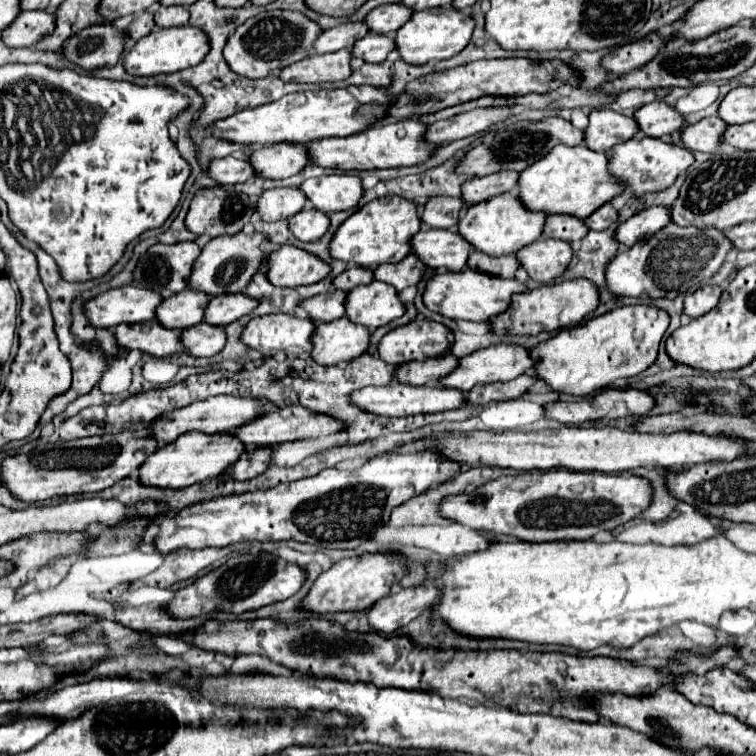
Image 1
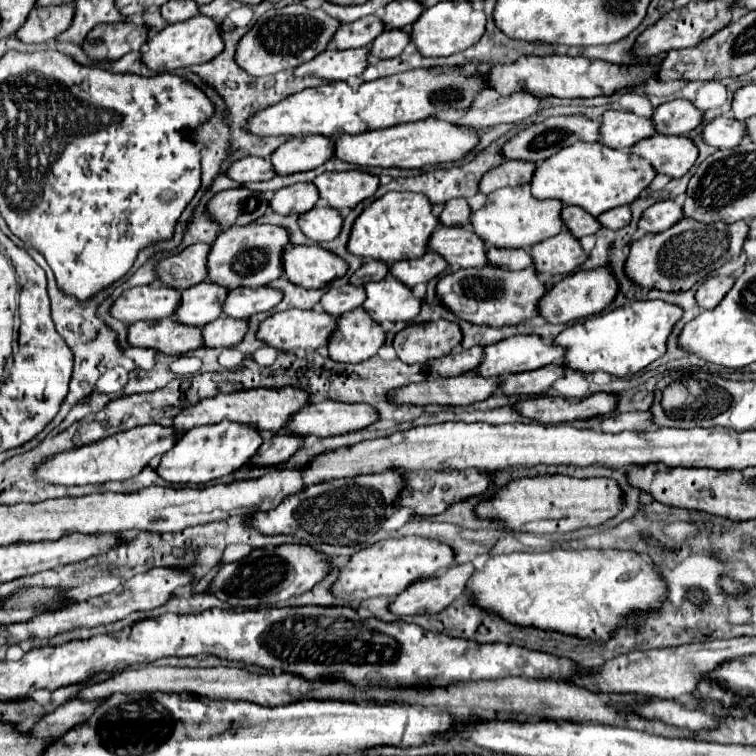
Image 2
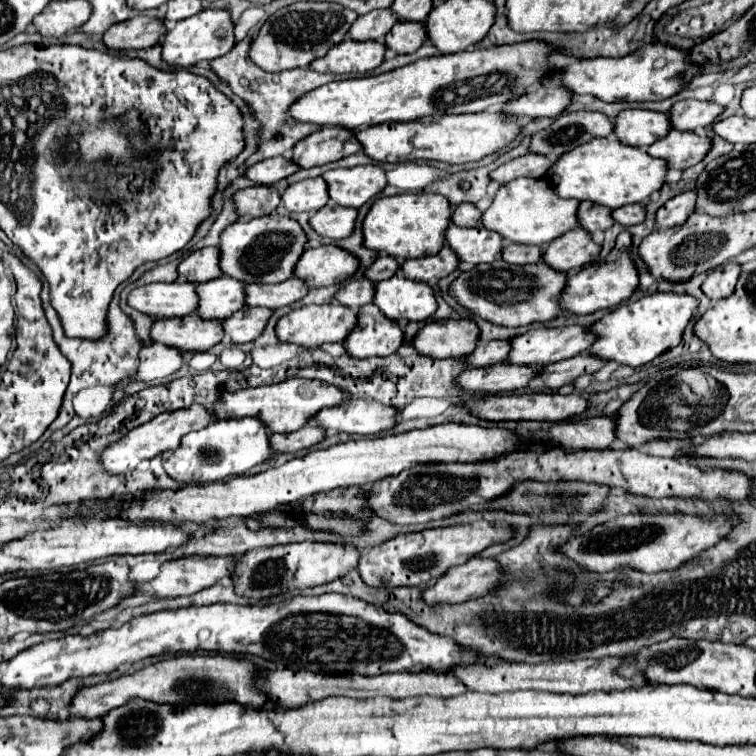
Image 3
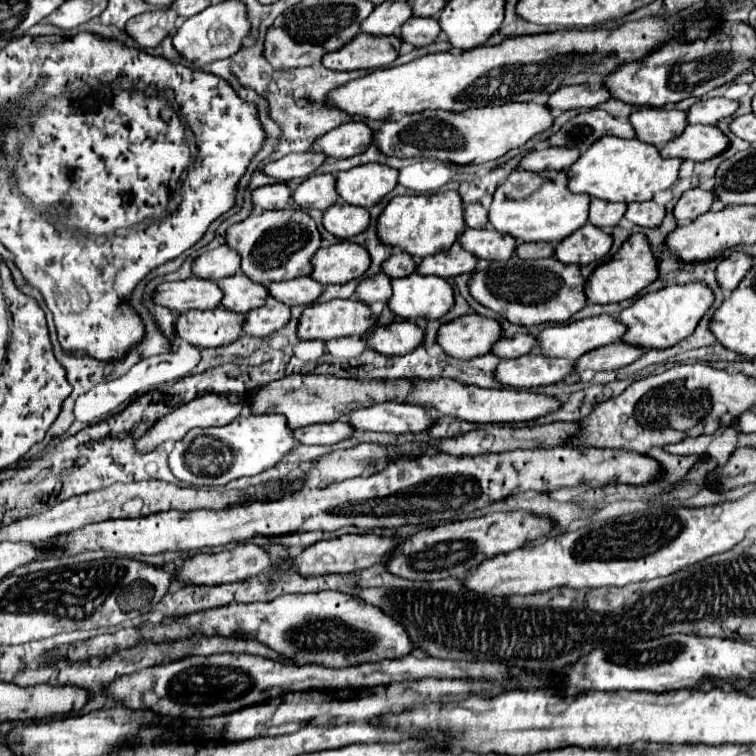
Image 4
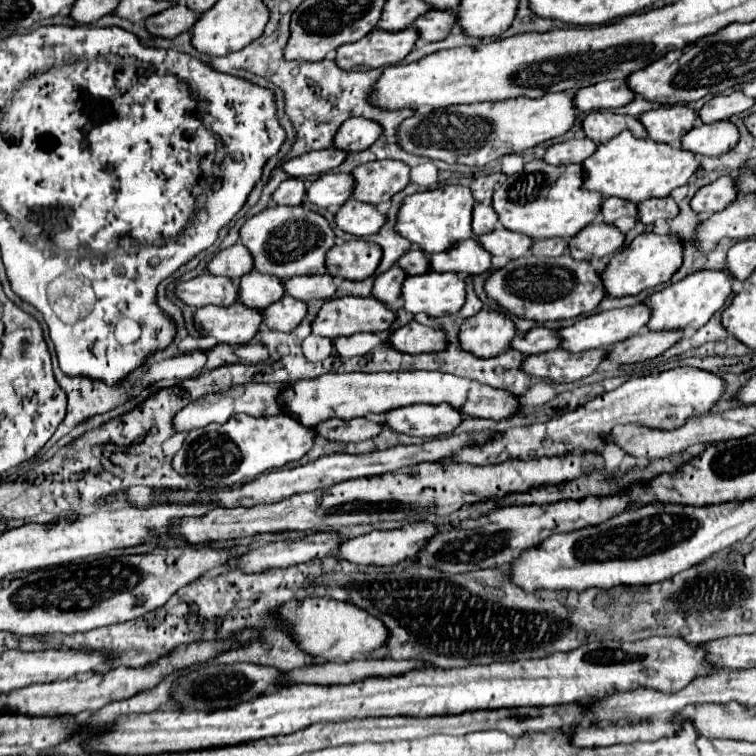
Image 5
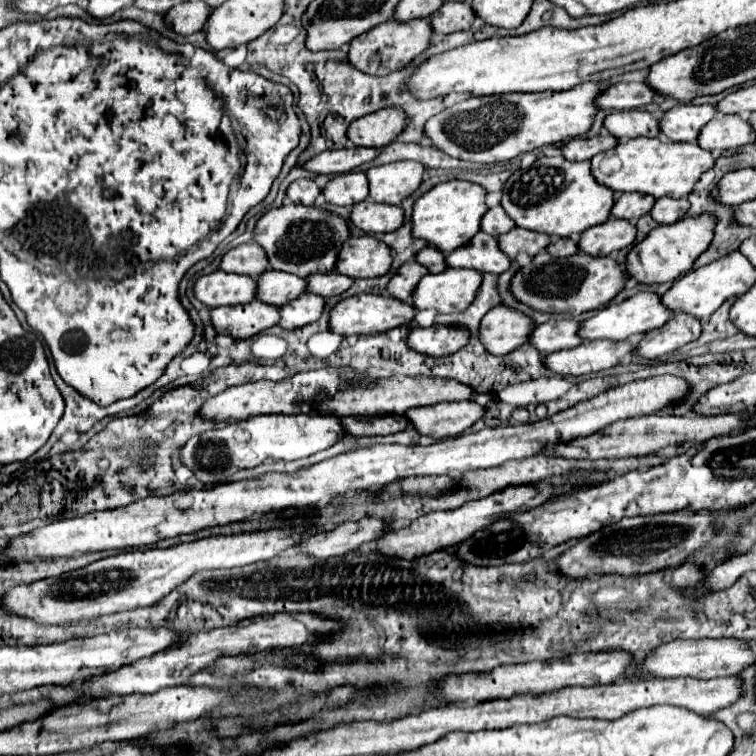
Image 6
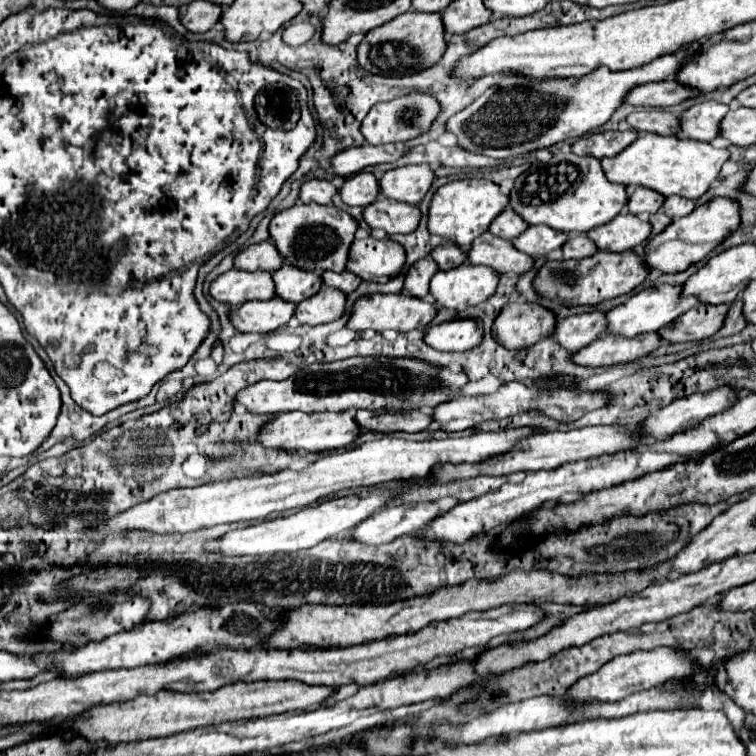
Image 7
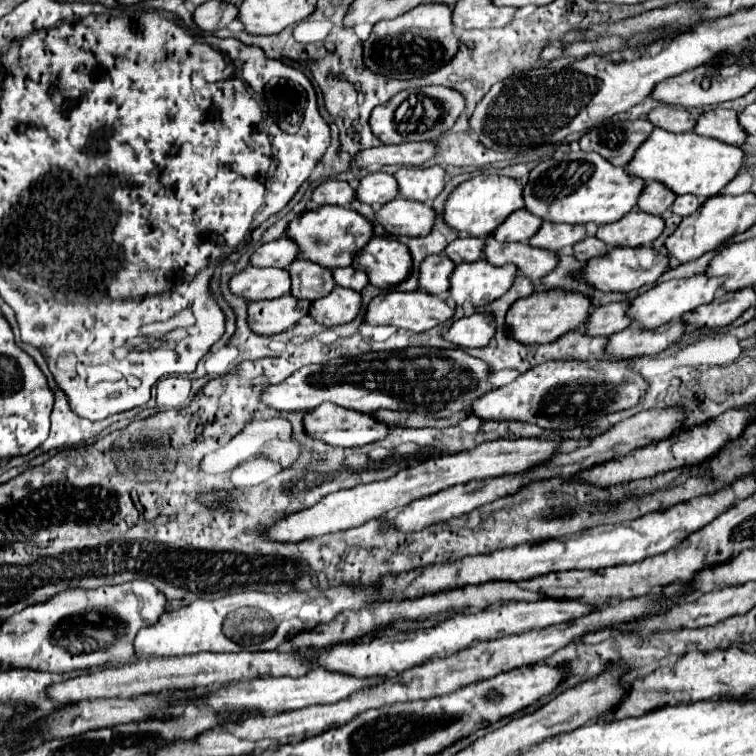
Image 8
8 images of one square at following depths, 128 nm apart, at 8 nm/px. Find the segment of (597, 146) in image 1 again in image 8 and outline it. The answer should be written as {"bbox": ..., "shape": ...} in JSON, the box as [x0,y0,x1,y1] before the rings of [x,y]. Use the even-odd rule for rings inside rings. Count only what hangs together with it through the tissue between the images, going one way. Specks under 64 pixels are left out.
{"bbox":[694,108,748,146],"shape":[[[714,108],[704,112],[698,118],[694,132],[700,136],[722,140],[726,144],[734,144],[734,146],[746,144],[746,138],[748,138],[746,130],[740,126],[738,112],[724,110],[724,108]]]}

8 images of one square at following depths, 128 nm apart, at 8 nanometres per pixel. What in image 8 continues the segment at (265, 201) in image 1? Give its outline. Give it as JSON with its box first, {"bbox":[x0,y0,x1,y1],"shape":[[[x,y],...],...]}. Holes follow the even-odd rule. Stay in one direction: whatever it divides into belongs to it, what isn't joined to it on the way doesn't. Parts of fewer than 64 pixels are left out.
{"bbox":[356,172,398,204],"shape":[[[374,172],[360,180],[356,188],[356,198],[366,204],[388,204],[390,200],[398,198],[398,182],[394,176],[386,172]]]}

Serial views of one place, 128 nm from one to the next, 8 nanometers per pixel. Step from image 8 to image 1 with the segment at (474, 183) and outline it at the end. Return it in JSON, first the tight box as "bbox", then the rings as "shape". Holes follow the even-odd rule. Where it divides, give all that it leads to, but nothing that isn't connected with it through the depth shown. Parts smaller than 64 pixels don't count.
{"bbox":[330,196,422,268],"shape":[[[386,196],[372,200],[358,212],[354,212],[334,234],[334,242],[330,242],[330,254],[336,260],[344,260],[348,264],[358,264],[366,268],[376,268],[384,262],[400,262],[410,252],[410,240],[414,232],[420,232],[422,220],[418,214],[418,204],[398,196]]]}

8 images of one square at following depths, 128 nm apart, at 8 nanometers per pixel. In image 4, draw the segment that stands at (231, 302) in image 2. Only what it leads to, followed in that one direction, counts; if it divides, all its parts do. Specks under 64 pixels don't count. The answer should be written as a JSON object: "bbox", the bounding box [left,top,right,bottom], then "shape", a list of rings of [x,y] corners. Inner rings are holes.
{"bbox":[268,276,324,306],"shape":[[[302,276],[294,280],[272,282],[268,284],[268,290],[270,290],[270,296],[274,296],[276,300],[282,300],[288,306],[300,306],[300,304],[308,306],[320,298],[324,286],[310,276]]]}

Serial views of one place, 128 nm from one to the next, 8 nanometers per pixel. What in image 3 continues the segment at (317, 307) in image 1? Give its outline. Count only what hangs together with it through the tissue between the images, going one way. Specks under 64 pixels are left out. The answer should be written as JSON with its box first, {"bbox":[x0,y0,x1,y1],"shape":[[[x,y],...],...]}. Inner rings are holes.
{"bbox":[336,278,376,310],"shape":[[[356,278],[340,288],[336,300],[352,310],[358,310],[360,306],[370,304],[374,300],[374,292],[376,292],[376,284],[372,280]]]}

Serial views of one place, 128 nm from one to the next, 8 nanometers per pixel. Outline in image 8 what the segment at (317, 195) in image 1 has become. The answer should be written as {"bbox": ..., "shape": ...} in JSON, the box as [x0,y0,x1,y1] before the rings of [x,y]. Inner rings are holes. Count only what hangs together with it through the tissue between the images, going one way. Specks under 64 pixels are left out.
{"bbox":[394,166,446,202],"shape":[[[402,166],[394,178],[400,186],[400,196],[418,202],[432,202],[446,184],[446,170],[442,166]]]}

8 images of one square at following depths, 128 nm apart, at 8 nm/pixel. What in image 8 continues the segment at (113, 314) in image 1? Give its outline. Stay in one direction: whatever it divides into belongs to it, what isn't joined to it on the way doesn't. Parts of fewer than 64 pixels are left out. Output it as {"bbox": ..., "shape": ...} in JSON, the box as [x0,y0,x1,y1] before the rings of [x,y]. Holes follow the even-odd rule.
{"bbox":[230,266,290,300],"shape":[[[248,266],[230,280],[230,290],[246,300],[278,298],[290,292],[290,274],[284,268],[256,268]]]}

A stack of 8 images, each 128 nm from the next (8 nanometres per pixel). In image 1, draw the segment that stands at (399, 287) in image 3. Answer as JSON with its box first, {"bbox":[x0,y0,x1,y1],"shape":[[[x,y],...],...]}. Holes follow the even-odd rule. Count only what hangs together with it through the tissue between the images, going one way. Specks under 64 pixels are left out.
{"bbox":[346,280,406,330],"shape":[[[372,280],[366,286],[352,288],[346,300],[346,316],[370,330],[376,330],[400,316],[404,316],[406,306],[398,298],[398,292],[390,284]]]}

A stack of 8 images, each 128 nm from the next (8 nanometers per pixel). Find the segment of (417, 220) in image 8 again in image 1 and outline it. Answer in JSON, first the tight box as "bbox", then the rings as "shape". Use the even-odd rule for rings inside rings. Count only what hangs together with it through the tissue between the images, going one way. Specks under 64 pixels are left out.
{"bbox":[288,208,330,242],"shape":[[[304,208],[302,212],[298,212],[296,216],[288,218],[288,226],[290,232],[302,240],[302,242],[314,242],[318,238],[322,238],[328,228],[330,228],[330,218],[326,212],[316,210],[316,208]]]}

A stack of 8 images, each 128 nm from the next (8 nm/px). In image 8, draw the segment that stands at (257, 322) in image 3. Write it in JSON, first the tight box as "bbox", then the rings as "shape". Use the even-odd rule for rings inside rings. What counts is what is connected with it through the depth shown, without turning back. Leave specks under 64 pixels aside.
{"bbox":[310,286,362,326],"shape":[[[336,286],[326,298],[314,300],[310,316],[324,326],[340,326],[352,322],[362,310],[362,294],[352,288]]]}

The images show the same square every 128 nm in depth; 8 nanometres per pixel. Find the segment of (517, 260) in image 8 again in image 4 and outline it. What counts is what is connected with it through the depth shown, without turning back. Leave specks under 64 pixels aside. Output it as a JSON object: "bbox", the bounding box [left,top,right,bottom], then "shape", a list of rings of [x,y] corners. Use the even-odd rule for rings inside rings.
{"bbox":[418,242,480,278],"shape":[[[454,242],[450,250],[438,252],[434,256],[426,256],[418,264],[418,274],[434,274],[442,278],[456,278],[464,272],[474,272],[480,258],[472,252],[464,250],[460,242]]]}

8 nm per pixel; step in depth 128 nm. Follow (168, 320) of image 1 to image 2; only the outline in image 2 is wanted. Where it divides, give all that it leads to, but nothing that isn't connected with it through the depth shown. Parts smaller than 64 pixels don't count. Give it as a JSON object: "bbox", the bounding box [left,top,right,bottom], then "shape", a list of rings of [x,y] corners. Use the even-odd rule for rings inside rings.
{"bbox":[176,282,228,326],"shape":[[[202,282],[182,292],[182,304],[176,312],[176,320],[190,326],[206,326],[210,320],[222,316],[222,306],[228,290],[214,282]]]}

